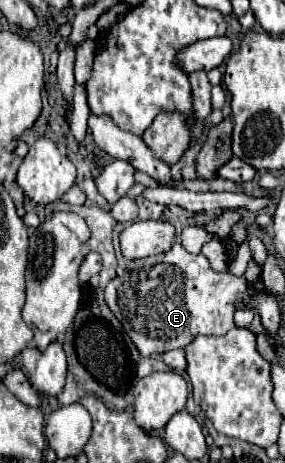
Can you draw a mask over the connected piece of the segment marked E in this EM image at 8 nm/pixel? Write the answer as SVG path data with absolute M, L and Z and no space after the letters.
M178 242L166 254L156 254L128 262L124 274L120 278L110 280L108 286L104 288L108 308L122 322L126 334L132 338L132 342L136 344L138 352L144 358L150 358L154 354L164 354L166 350L186 348L194 338L202 334L214 334L214 336L226 334L228 330L234 328L236 302L246 292L248 292L246 278L214 272L202 254L190 254Z

